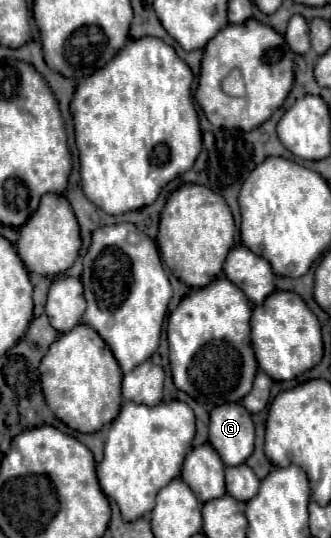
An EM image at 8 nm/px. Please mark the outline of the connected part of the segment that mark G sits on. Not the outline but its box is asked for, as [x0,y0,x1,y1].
[210,403,254,467]

